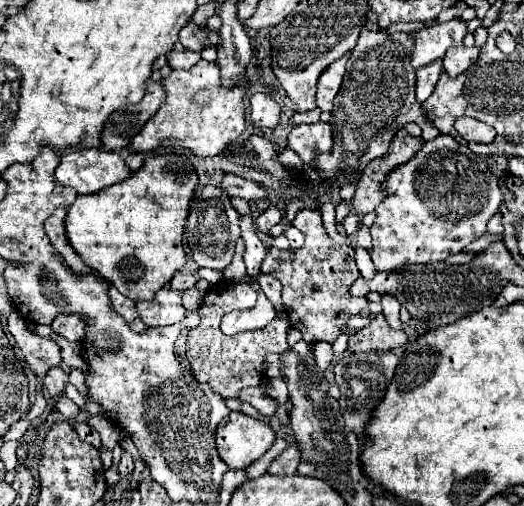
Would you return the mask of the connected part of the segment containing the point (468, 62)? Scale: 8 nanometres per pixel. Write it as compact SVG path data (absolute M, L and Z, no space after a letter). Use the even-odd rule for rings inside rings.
M458 46L458 48L448 48L442 64L444 64L444 70L450 74L450 76L458 76L462 72L466 72L476 60L478 60L478 54L480 50L476 46Z

